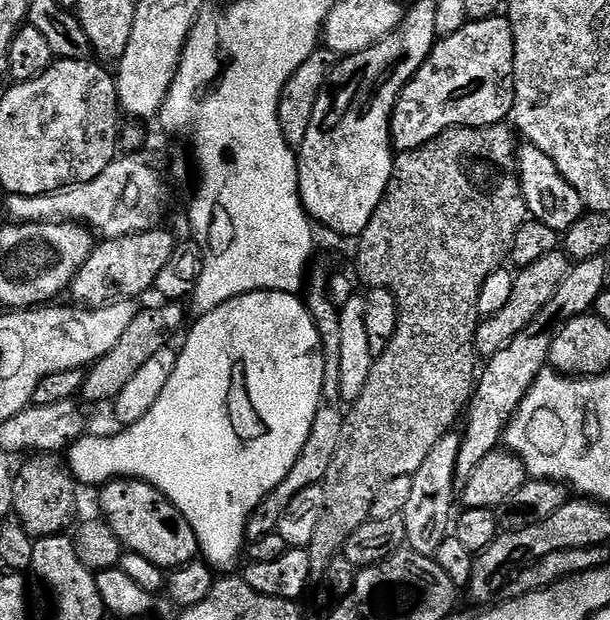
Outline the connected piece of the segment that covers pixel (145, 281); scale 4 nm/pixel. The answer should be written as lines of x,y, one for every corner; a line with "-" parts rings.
162,228
100,240
92,248
89,259
85,259
85,263
71,280
69,294
75,300
72,302
79,307
99,309
113,301
131,301
142,293
150,294
155,288
158,272
167,265
177,244
177,238

